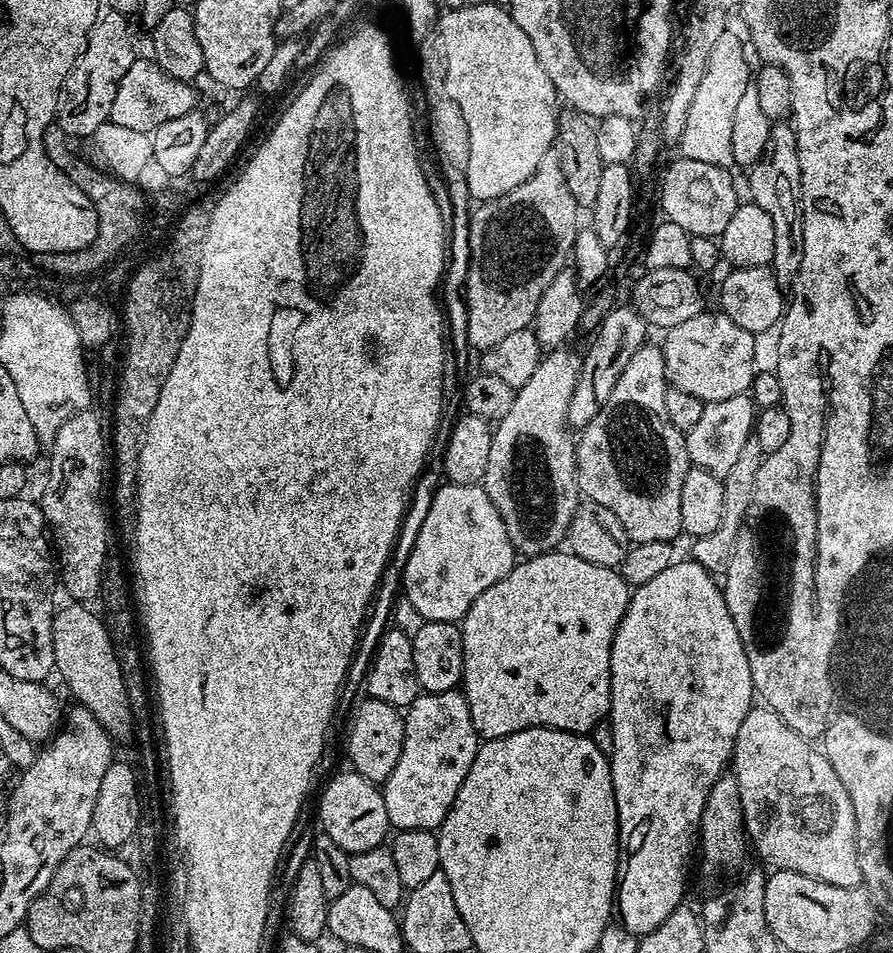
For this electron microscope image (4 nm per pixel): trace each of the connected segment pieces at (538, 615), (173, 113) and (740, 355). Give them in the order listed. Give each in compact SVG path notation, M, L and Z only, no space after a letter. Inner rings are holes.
M549 550L538 556L521 559L490 590L482 590L478 598L474 598L474 606L464 615L460 633L464 647L464 679L462 691L466 702L470 706L472 725L476 727L477 737L484 740L499 740L502 736L509 736L518 730L527 728L557 728L563 732L591 733L592 727L600 719L609 715L612 707L612 675L610 674L610 654L614 634L622 622L624 612L628 609L630 585L620 576L619 571L606 566L598 566L594 562L586 562L567 550Z
M133 59L129 70L123 75L122 82L119 83L109 121L114 125L137 130L139 133L151 134L158 126L162 126L162 122L170 122L170 118L182 118L182 114L197 107L196 92L192 87L189 81L171 77L153 59Z
M719 311L699 312L694 318L686 318L686 322L678 322L678 326L667 329L663 336L664 369L668 372L668 382L671 387L686 390L686 394L694 394L694 398L705 402L742 396L751 389L752 380L758 371L757 337L753 333L742 330L742 326L734 326L734 322L730 322L730 318L726 318Z

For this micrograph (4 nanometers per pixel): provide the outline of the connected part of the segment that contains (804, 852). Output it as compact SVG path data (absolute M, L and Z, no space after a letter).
M754 706L742 718L742 726L738 726L738 738L732 751L731 767L734 769L734 775L738 782L740 790L740 805L744 810L744 824L747 835L750 837L751 847L768 864L773 864L773 869L782 872L797 872L806 874L815 880L830 882L830 886L842 886L843 888L861 887L864 875L858 862L858 850L856 849L856 819L854 818L854 806L850 802L850 794L846 794L846 786L842 786L842 778L838 768L835 768L833 761L825 756L823 751L811 740L804 736L799 736L779 714L773 712L767 706Z

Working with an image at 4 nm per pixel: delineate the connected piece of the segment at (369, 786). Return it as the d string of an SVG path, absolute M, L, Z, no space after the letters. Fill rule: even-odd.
M355 770L347 771L334 777L320 796L320 824L324 827L321 828L323 835L334 838L334 842L338 842L338 846L342 846L342 850L349 854L374 850L381 847L390 836L384 793Z

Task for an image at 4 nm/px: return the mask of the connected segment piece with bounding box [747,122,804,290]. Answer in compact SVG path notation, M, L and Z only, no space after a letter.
M788 122L773 123L766 150L760 161L753 164L748 176L751 199L774 221L774 258L771 269L781 288L788 290L795 285L802 266L804 253L804 207L800 204L800 167L796 149L796 129Z

